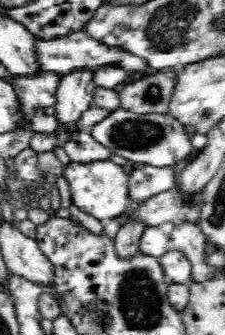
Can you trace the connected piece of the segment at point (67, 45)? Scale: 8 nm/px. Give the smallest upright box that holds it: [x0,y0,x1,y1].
[33,30,148,75]

